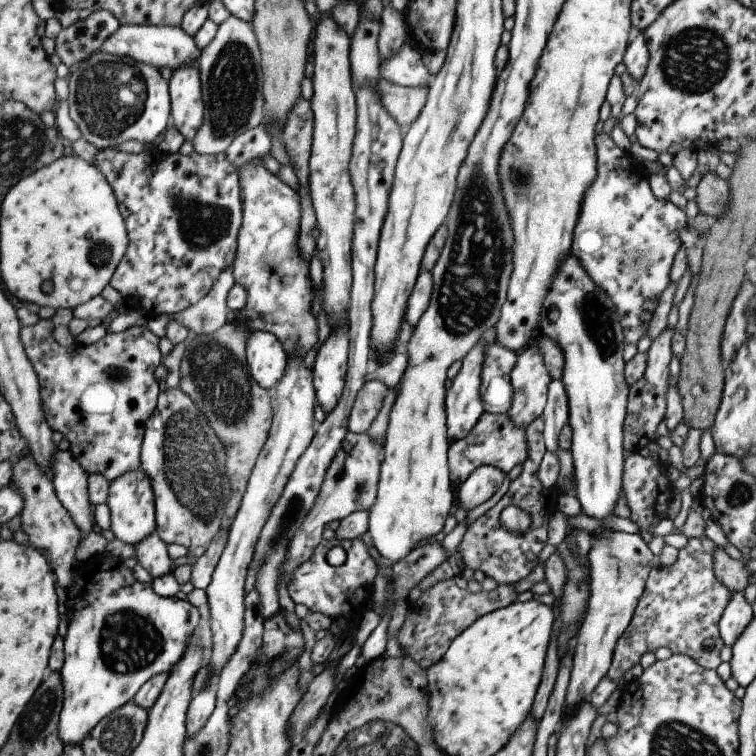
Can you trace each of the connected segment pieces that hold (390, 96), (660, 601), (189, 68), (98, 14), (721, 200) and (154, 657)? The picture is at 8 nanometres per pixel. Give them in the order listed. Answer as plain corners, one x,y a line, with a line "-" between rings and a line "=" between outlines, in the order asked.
379,78
377,90
389,116
404,129
419,116
426,101
428,85
404,87
=
705,536
699,538
690,538
687,544
678,550
673,564
662,566
657,563
649,571
629,624
614,644
612,659
605,677
619,681
625,671
639,663
639,658
644,652
653,652
660,646
669,648
672,653
692,658
693,662
703,668
715,670
719,666
719,650
724,642
718,635
718,620
732,593
715,578
712,571
712,552
717,546
=
188,63
172,71
168,84
170,98
169,120
191,142
203,120
201,79
196,65
=
106,10
93,11
86,18
62,28
54,38
55,54
69,69
89,55
99,51
103,41
111,36
120,24
=
705,171
695,187
695,204
700,214
717,218
730,199
728,184
712,171
=
95,554
85,562
78,562
72,574
69,588
65,590
65,606
73,608
73,612
63,636
63,662
58,670
62,684
62,705
57,732
63,746
69,743
79,745
100,718
131,701
144,682
160,672
167,673
180,659
200,619
199,611
186,600
157,596
150,583
139,582
132,575
132,569
125,567
120,558

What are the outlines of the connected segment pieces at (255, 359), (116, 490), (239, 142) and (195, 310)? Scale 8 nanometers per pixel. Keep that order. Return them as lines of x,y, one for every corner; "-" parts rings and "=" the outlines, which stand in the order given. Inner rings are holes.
251,330
246,338
244,351
248,373
261,388
269,388
280,380
287,356
282,344
273,334
=
140,466
120,474
109,483
105,504
110,512
110,530
115,539
134,547
136,542
153,534
156,525
153,493
150,480
=
259,124
251,128
251,130
239,133
224,150
223,154
225,158
232,164
234,171
239,167
242,167
245,163
251,162
253,159
261,159
263,167
269,171
269,173
277,176
280,168
280,164
271,155
268,150
270,148
270,139
266,134
263,124
=
225,267
213,281
207,294
193,306
169,316
196,335
208,335
225,324
226,296
233,284
232,272

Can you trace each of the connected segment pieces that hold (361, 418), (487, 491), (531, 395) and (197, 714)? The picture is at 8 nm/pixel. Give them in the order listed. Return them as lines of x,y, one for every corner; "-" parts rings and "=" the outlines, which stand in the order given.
377,379
361,385
346,418
349,432
365,434
381,406
386,390
387,388
=
489,465
478,466
455,490
455,506
466,512
489,500
505,474
=
531,342
516,355
510,372
513,392
510,407
505,414
511,424
524,429
537,417
542,416
550,380
542,356
=
214,683
193,694
186,710
186,736
192,739
207,722
208,716
214,711
216,692

